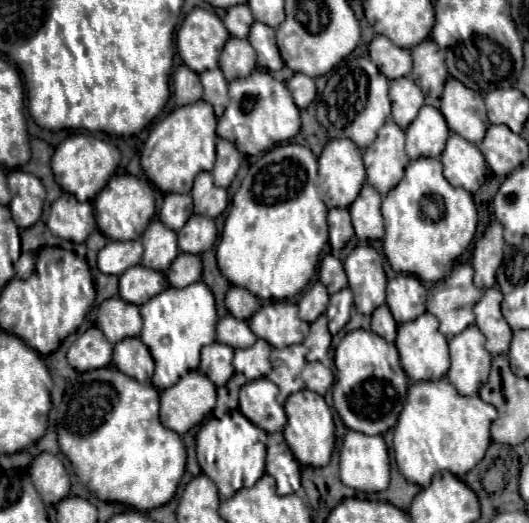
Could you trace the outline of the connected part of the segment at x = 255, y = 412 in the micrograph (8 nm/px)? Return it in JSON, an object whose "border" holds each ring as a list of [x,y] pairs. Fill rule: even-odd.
{"border":[[[262,377],[246,383],[240,389],[240,411],[252,423],[256,423],[266,433],[276,433],[286,427],[284,407],[276,401],[278,387]]]}

